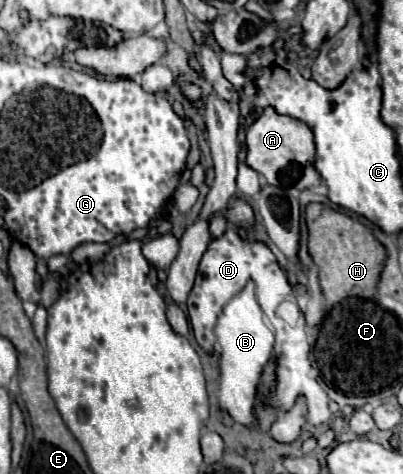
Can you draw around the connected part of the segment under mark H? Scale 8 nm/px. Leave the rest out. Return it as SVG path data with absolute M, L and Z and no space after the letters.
M310 203L306 207L306 223L310 231L308 251L320 269L320 287L324 291L326 311L330 311L346 297L372 299L376 295L376 287L386 261L386 249L374 237L374 233L364 223L320 203Z

